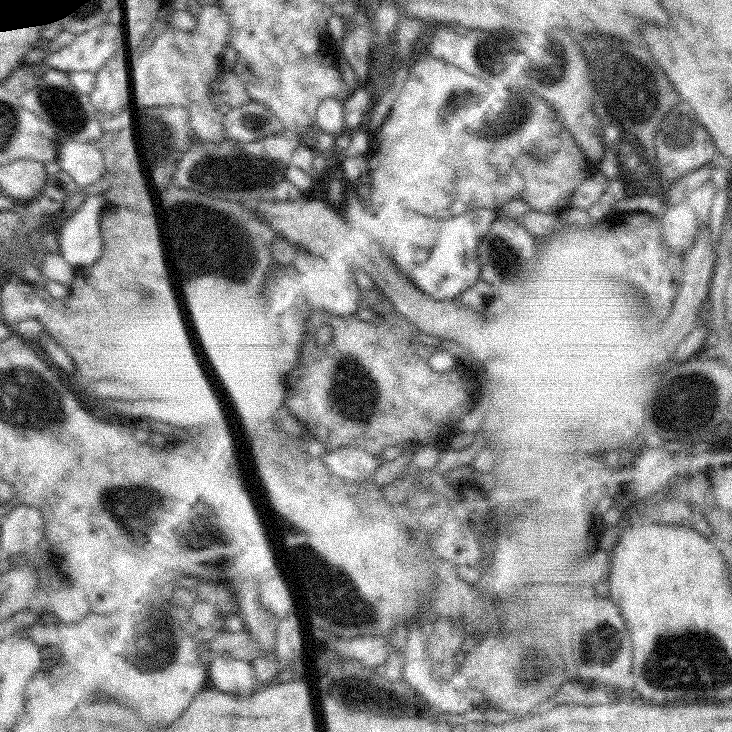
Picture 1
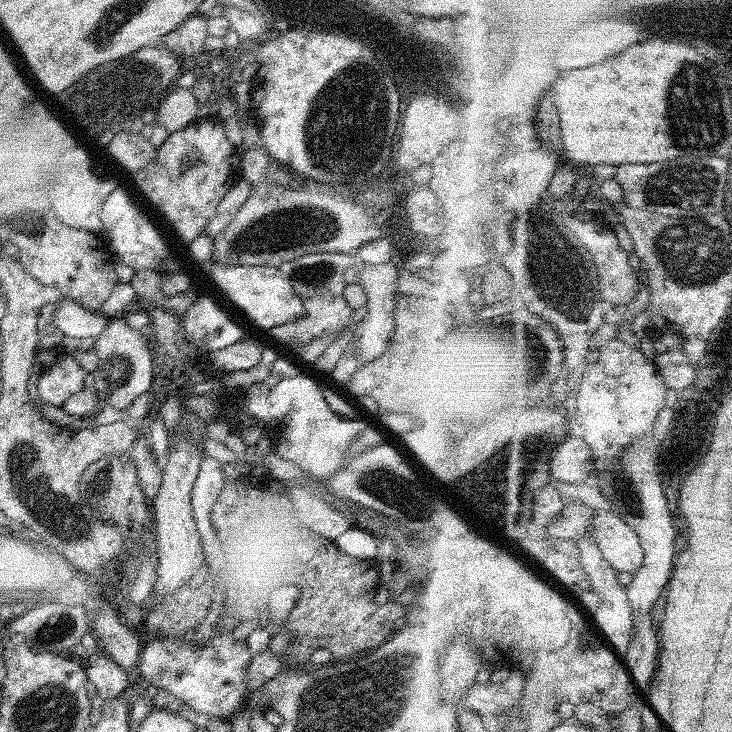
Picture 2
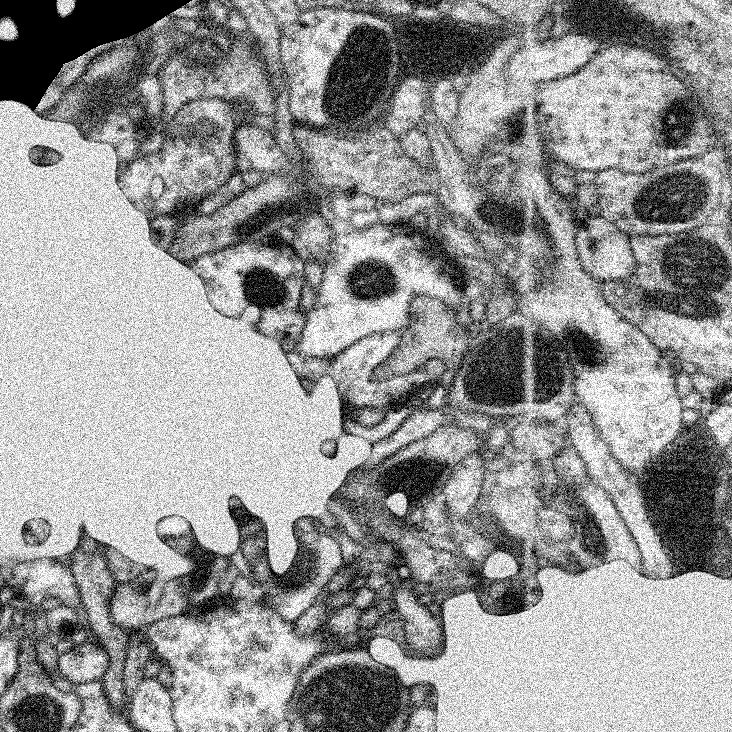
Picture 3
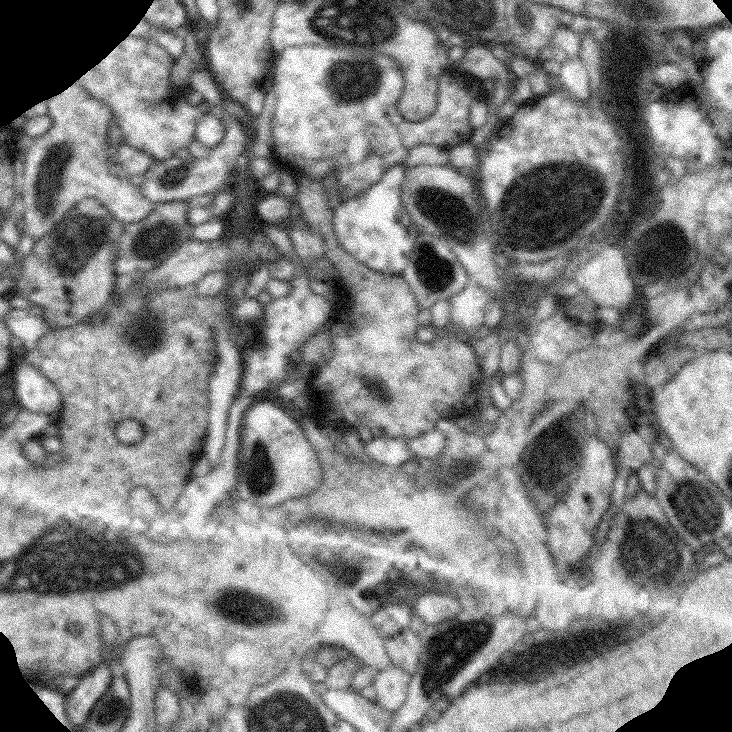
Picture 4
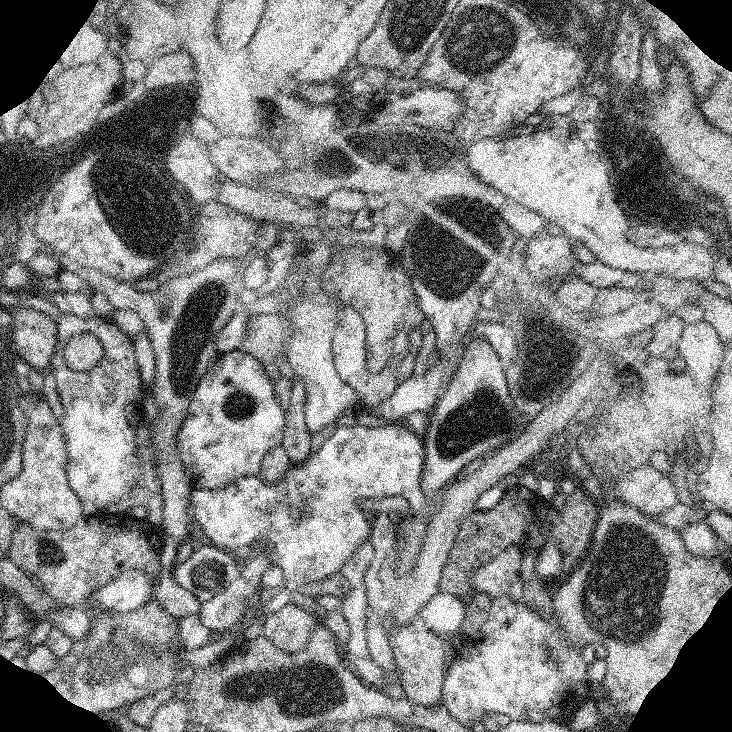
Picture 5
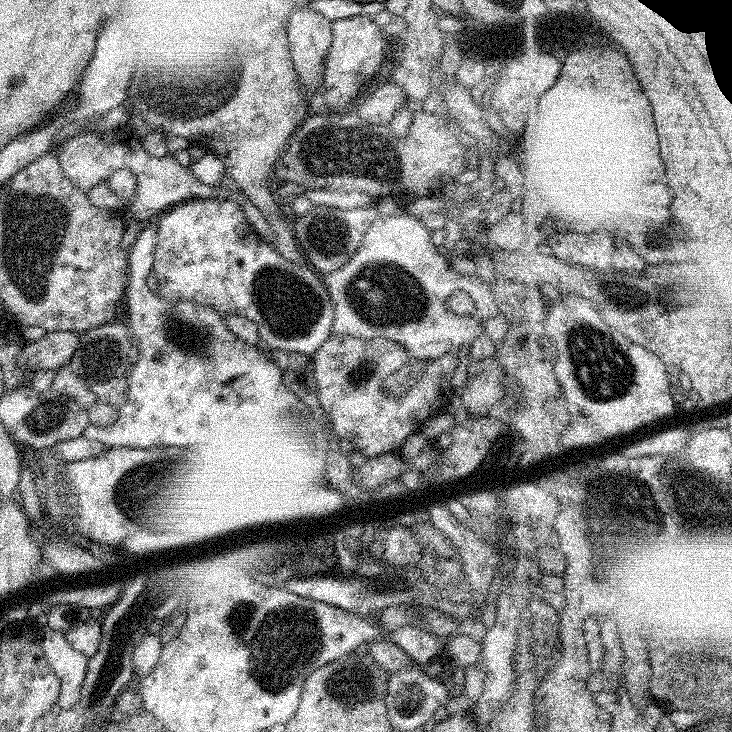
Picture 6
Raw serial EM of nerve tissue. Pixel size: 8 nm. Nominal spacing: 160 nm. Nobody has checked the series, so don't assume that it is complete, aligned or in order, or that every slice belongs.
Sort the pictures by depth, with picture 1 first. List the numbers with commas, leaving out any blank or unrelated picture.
1, 4, 2, 5, 3, 6

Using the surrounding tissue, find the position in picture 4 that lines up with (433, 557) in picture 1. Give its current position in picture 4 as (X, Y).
(517, 500)

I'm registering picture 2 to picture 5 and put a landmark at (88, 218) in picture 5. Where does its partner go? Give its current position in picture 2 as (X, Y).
(307, 76)

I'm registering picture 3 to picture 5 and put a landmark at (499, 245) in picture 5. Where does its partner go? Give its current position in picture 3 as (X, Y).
(543, 400)

